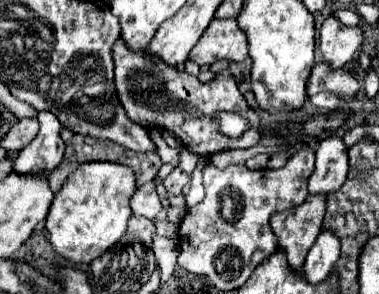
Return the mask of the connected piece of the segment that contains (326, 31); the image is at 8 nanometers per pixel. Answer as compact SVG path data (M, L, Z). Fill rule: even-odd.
M327 16L319 30L319 48L323 60L331 68L341 68L359 56L363 44L363 30L359 26L343 26L335 16Z

